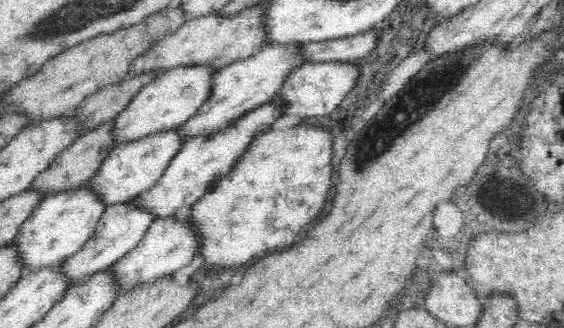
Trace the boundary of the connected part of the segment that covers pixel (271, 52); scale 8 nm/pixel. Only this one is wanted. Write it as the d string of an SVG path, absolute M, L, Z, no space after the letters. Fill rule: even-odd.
M263 44L250 57L214 72L209 96L198 106L192 117L177 127L177 135L181 141L185 142L190 137L212 137L228 129L232 123L246 117L254 109L262 107L264 103L269 103L279 91L286 75L304 63L297 55L297 47L298 45Z

